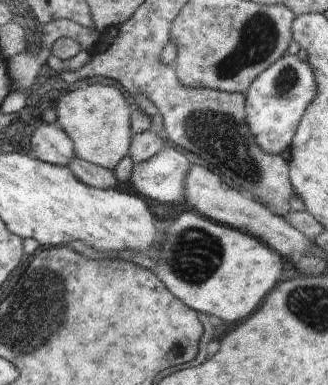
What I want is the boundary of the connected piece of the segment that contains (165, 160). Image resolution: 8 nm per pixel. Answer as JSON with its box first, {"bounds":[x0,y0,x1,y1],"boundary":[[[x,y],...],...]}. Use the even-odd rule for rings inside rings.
{"bounds":[128,142,191,205],"boundary":[[[164,142],[163,149],[157,151],[151,159],[133,165],[128,187],[130,190],[139,193],[140,196],[161,201],[165,205],[177,202],[183,203],[185,200],[185,179],[187,179],[187,173],[189,173],[191,165],[185,155],[172,147],[166,146]]]}

